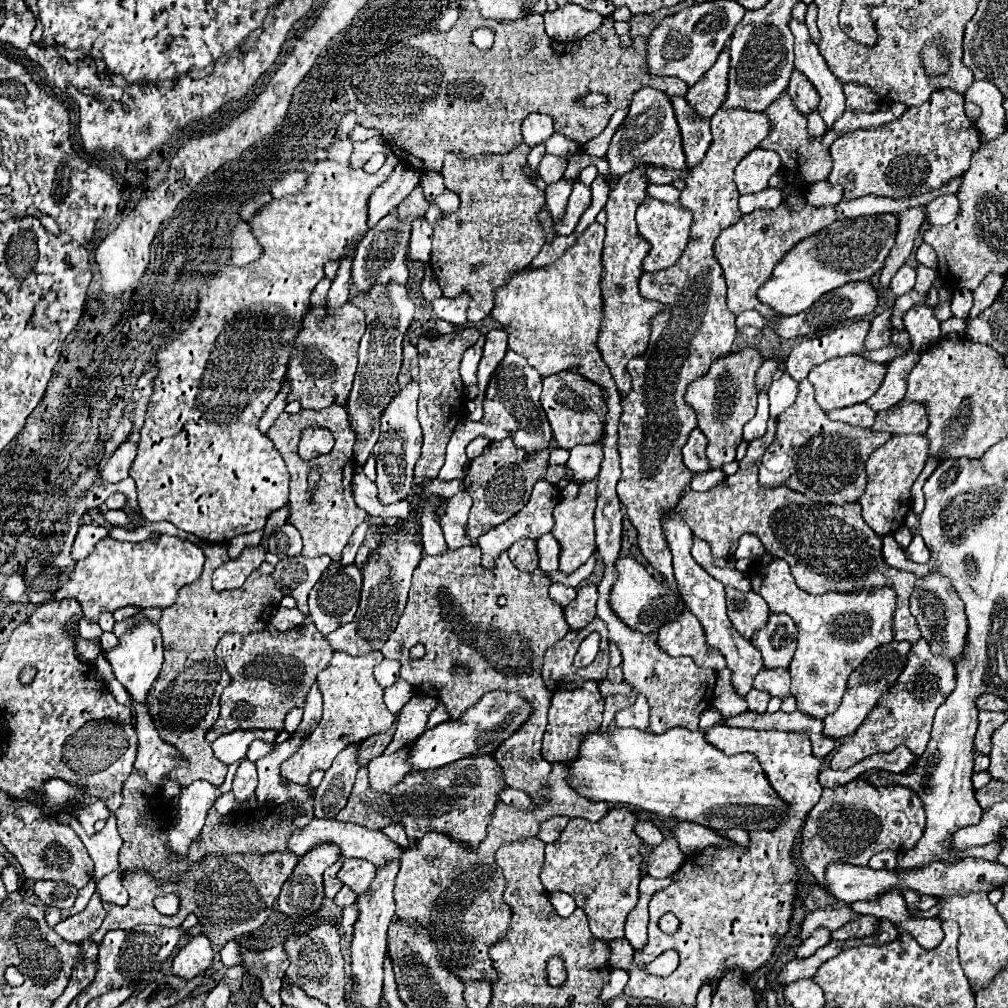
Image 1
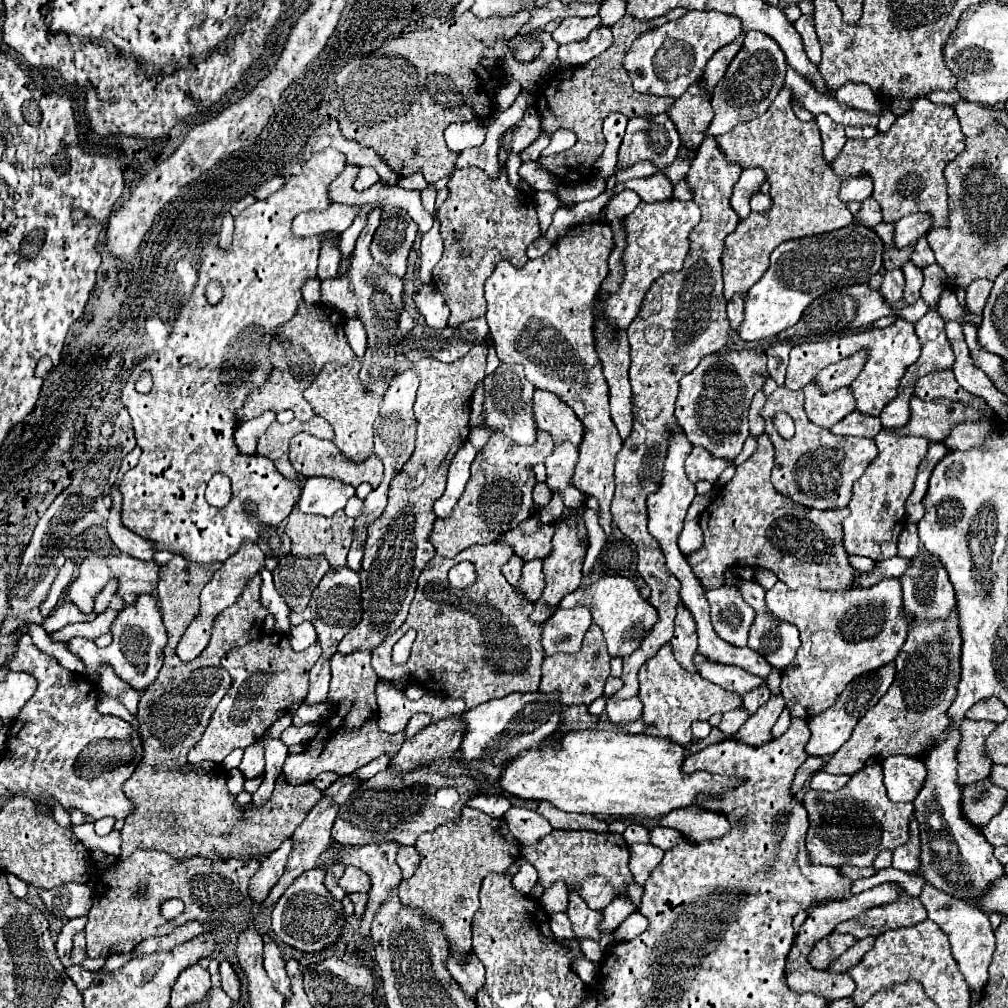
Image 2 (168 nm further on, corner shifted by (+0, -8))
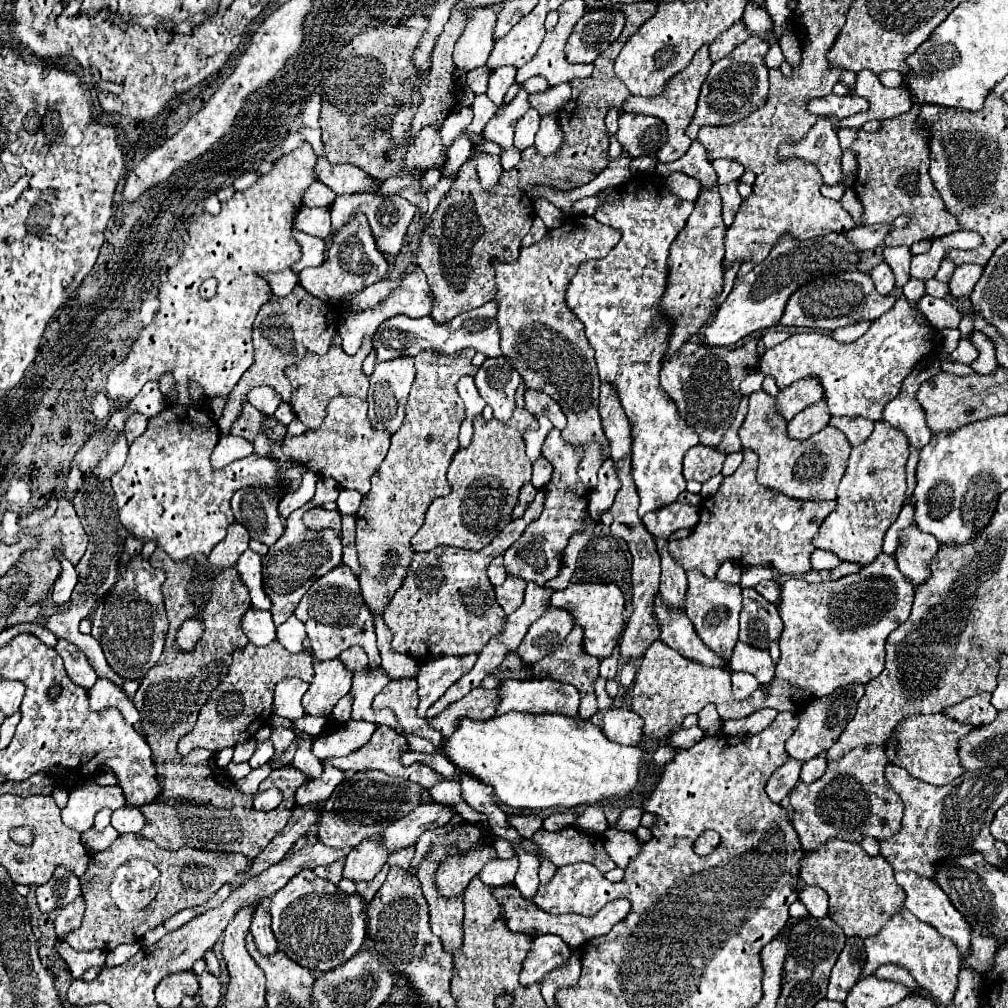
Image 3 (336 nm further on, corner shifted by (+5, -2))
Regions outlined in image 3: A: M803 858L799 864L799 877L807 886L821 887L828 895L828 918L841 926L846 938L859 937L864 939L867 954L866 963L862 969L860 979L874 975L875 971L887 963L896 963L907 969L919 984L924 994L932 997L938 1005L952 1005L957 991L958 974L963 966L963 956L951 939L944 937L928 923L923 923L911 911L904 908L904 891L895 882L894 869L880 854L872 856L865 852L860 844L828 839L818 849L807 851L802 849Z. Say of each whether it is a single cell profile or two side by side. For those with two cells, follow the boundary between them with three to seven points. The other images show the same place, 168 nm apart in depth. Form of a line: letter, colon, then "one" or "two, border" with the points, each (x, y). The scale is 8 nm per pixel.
A: two, border (903, 908), (897, 911), (874, 934), (864, 939)

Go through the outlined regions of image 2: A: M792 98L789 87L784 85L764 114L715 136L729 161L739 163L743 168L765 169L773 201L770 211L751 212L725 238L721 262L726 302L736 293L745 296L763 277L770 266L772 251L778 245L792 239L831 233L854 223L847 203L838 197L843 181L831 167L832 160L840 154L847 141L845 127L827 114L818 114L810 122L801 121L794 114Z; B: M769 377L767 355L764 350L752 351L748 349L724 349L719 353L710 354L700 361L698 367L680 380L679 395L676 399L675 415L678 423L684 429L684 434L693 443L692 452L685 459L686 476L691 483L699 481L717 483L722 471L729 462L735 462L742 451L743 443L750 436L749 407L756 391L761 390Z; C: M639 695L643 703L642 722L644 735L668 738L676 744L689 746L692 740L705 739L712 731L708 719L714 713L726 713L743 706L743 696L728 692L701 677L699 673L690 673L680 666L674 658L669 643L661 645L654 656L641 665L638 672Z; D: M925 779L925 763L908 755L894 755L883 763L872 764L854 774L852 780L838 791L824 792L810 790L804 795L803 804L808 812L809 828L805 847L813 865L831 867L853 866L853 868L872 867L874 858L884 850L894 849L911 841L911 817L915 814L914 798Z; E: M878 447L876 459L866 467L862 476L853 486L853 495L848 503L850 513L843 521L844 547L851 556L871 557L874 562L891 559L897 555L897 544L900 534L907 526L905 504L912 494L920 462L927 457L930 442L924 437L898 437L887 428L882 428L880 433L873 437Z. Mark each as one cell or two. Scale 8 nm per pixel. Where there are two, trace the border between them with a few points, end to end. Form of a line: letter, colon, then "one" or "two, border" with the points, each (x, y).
A: two, border (815, 120), (821, 137), (823, 156), (830, 164)
B: two, border (693, 446), (702, 445), (714, 456), (728, 462)
C: two, border (707, 720), (696, 720), (690, 726), (694, 738)
D: two, border (881, 764), (883, 784), (887, 795), (894, 801), (912, 802)
E: one

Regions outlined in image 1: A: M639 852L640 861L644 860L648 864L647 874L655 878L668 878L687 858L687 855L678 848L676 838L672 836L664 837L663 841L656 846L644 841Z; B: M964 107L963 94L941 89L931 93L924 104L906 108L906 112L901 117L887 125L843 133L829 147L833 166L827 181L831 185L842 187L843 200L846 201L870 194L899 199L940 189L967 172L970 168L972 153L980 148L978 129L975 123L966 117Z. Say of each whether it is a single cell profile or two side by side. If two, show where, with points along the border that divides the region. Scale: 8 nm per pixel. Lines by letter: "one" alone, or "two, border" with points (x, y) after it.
A: one
B: one

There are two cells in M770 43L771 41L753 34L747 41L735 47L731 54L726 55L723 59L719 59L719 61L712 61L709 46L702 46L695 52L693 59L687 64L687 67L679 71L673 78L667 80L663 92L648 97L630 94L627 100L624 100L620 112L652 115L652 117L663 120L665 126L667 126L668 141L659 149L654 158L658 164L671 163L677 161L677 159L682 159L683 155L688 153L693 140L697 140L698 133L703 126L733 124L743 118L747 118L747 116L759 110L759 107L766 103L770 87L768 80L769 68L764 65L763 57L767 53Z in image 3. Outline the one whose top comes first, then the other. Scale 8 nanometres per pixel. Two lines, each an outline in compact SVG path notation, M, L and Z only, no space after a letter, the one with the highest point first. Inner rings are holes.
M755 34L751 38L735 47L731 54L719 61L714 61L709 74L701 86L701 92L696 104L696 111L687 126L685 134L692 140L703 126L725 126L738 122L751 113L759 110L766 103L770 87L768 80L768 66L764 65L763 57L767 53L771 41Z
M702 46L695 52L693 59L687 64L687 67L679 71L673 78L667 80L663 92L648 97L630 94L627 100L624 100L620 112L652 115L652 117L660 118L665 122L668 141L665 142L654 157L658 164L671 163L677 161L677 159L682 159L683 155L688 153L691 144L693 144L693 140L687 137L685 130L687 130L687 126L691 123L691 118L693 118L693 114L696 111L701 86L703 86L703 82L705 82L705 78L709 74L713 63L714 61L711 60L709 46Z

